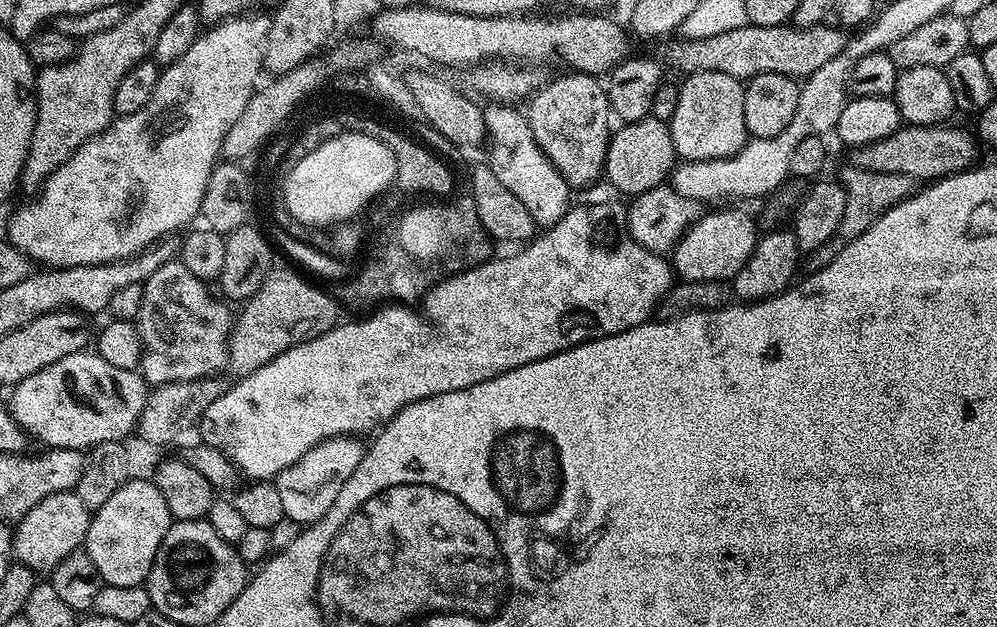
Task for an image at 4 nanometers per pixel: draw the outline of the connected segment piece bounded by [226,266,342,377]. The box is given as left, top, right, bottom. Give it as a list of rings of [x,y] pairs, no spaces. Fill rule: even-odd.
[[[273,267],[271,272],[266,274],[262,286],[258,286],[256,293],[252,295],[243,305],[244,308],[235,317],[232,330],[226,345],[226,364],[229,369],[236,371],[237,377],[248,376],[254,370],[266,366],[278,354],[298,346],[302,342],[312,340],[315,336],[320,336],[323,332],[328,332],[331,328],[336,327],[341,319],[342,309],[335,295],[327,296],[320,288],[315,288],[311,284],[311,279],[303,280],[299,271],[288,268]]]

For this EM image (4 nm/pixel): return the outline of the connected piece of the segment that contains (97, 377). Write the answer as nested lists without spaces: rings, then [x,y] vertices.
[[[95,351],[75,352],[66,358],[58,358],[54,366],[46,366],[38,370],[38,374],[30,374],[22,382],[11,389],[10,407],[12,417],[18,426],[28,433],[33,441],[41,440],[48,448],[79,448],[91,450],[101,440],[127,441],[127,436],[137,431],[140,411],[146,406],[150,395],[149,385],[136,370],[118,370],[110,366]]]

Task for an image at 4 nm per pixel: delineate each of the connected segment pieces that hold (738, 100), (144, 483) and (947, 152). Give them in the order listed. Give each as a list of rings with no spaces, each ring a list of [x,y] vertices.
[[[693,72],[680,84],[678,107],[670,121],[677,157],[686,160],[713,160],[738,154],[750,137],[746,130],[745,85],[730,74]]]
[[[129,478],[106,506],[95,509],[88,522],[88,533],[82,545],[83,551],[98,566],[98,574],[104,584],[110,586],[138,586],[148,579],[152,563],[156,561],[162,538],[174,522],[170,510],[166,510],[166,498],[151,479]]]
[[[901,126],[894,134],[890,134],[890,138],[882,138],[882,142],[870,142],[866,146],[851,149],[849,163],[853,167],[874,170],[878,174],[902,174],[913,182],[935,182],[954,172],[966,172],[977,163],[977,137],[971,131],[968,133],[960,128],[948,127],[952,126]]]

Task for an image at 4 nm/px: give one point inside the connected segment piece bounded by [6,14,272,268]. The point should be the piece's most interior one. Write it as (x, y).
(143, 177)

